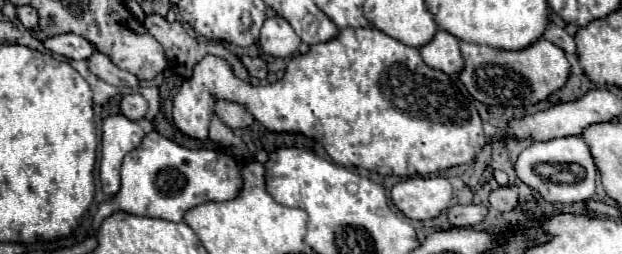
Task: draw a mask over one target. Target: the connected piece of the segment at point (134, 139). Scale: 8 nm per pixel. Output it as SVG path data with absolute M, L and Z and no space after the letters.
M123 114L109 116L103 120L101 140L101 166L99 166L99 178L101 188L107 196L115 196L119 192L119 170L123 156L137 148L145 136L143 128L125 118Z

